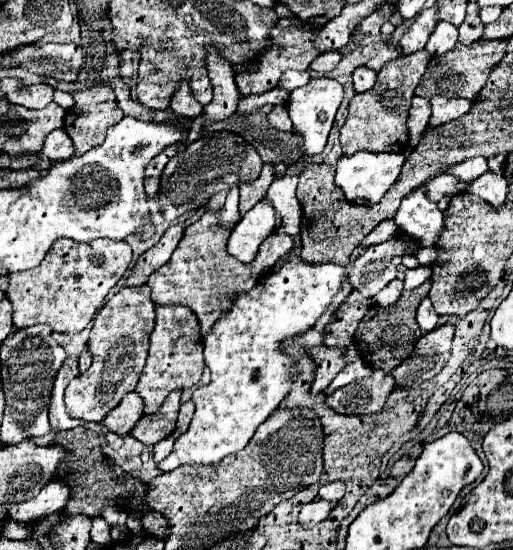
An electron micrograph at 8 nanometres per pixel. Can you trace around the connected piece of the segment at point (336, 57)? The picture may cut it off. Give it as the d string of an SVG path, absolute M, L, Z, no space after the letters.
M327 52L327 54L321 54L319 58L315 58L309 68L319 72L319 74L327 74L327 72L331 72L339 64L339 60L341 60L339 52Z

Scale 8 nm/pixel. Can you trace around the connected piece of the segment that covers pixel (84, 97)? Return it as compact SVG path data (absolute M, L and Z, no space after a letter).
M100 83L87 90L75 90L71 92L75 98L75 106L67 110L67 120L65 120L65 132L71 136L75 144L75 156L81 156L89 152L91 148L99 146L105 140L105 132L109 126L118 123L124 115L116 103L115 93L106 83Z

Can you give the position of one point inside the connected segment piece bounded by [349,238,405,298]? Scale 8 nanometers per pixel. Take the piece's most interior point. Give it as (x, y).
(372, 271)

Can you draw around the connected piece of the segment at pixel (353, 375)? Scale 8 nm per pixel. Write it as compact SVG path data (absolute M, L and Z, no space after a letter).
M359 358L359 360L355 360L355 362L349 362L349 364L335 376L335 380L329 384L329 388L325 390L325 394L329 396L329 394L333 394L333 392L339 390L339 388L343 388L343 386L347 386L347 384L359 380L359 378L369 376L371 372L373 372L373 368L371 368L363 358Z

